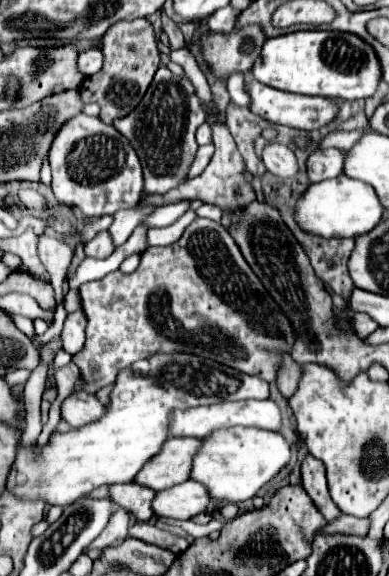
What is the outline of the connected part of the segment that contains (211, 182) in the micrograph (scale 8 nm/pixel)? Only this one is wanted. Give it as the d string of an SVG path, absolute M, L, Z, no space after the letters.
M216 123L212 127L212 137L214 137L214 145L216 145L216 151L214 151L214 157L212 161L208 163L208 167L194 179L182 183L178 189L172 189L170 193L162 195L162 205L168 205L168 203L178 203L178 201L190 201L190 199L200 199L202 203L214 203L218 205L222 211L234 211L250 201L256 199L256 193L254 189L244 181L242 177L242 169L244 169L244 161L236 149L236 143L230 135L230 131L226 129L226 125L222 123Z

